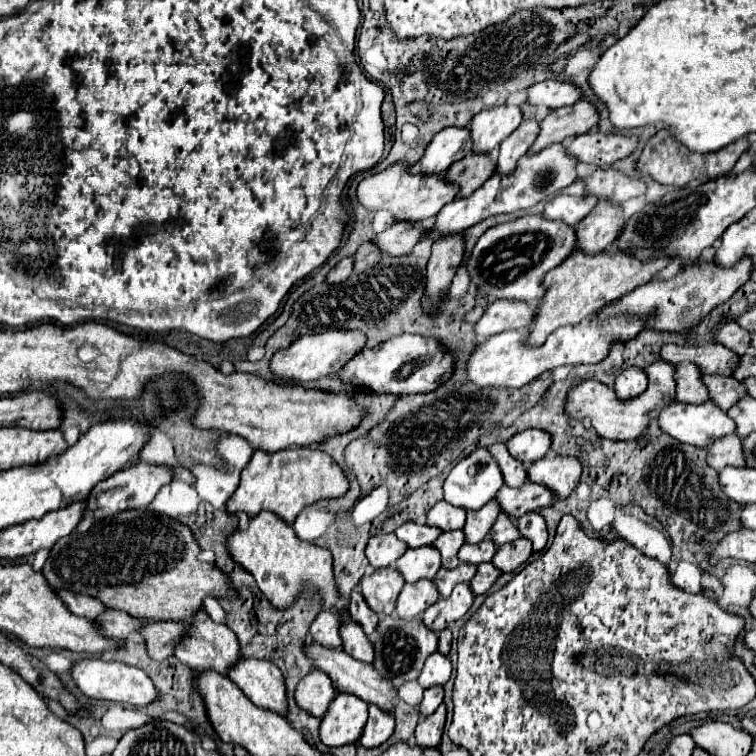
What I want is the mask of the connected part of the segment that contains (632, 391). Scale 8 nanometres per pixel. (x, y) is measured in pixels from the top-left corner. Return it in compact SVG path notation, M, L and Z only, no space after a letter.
M630 367L616 379L614 393L618 399L634 399L646 391L646 385L648 385L648 379L644 371L638 367Z

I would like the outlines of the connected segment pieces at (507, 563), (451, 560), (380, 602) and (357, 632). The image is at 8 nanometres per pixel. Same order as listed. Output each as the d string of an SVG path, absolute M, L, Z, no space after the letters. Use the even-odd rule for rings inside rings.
M520 537L514 543L506 543L506 545L498 547L498 551L492 559L492 565L502 573L510 573L516 567L520 567L530 555L532 555L532 543L524 537Z
M446 531L432 543L432 547L438 549L442 555L442 567L444 569L458 567L458 563L460 563L458 561L458 549L462 547L462 543L464 543L462 531Z
M394 567L376 569L372 575L360 579L360 591L368 607L378 615L392 615L398 593L404 587L402 575Z
M344 613L344 621L346 623L342 623L342 627L340 627L340 635L344 639L344 651L358 661L372 663L374 649L372 649L372 643L368 641L368 637L364 635L362 627L358 627L358 623L352 623L348 613Z

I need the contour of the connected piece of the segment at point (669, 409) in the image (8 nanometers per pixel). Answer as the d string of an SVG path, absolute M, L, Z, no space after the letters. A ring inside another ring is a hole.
M712 401L700 405L670 403L660 411L662 433L694 447L708 447L716 439L734 433L734 421Z

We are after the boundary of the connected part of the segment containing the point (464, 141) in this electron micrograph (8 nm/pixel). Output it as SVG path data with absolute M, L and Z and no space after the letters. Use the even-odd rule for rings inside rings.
M446 127L434 135L430 145L426 147L424 157L420 159L422 173L442 173L452 163L460 161L472 153L470 129L468 127Z

